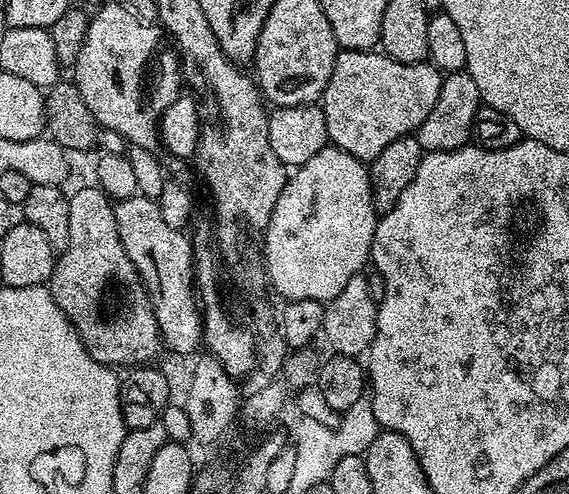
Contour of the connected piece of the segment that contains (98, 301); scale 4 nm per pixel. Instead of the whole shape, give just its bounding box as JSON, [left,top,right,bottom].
[48,187,164,366]

